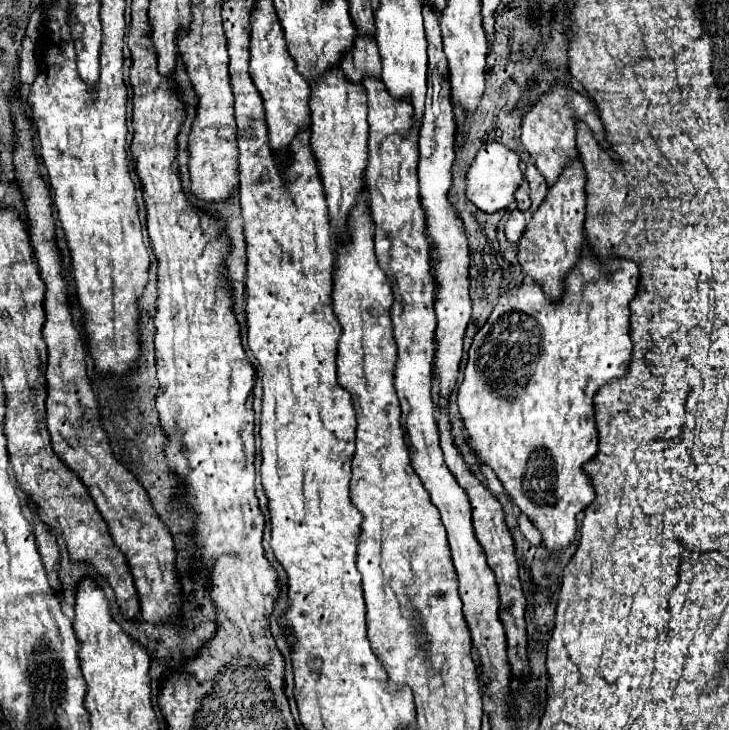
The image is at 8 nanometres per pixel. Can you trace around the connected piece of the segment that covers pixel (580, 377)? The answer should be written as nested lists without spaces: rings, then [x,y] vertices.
[[[584,249],[570,275],[566,275],[558,301],[550,301],[534,279],[524,279],[522,285],[500,297],[468,351],[464,381],[458,387],[458,407],[468,431],[468,443],[480,463],[494,469],[518,509],[540,529],[542,543],[550,551],[560,551],[572,543],[578,529],[576,513],[596,497],[592,479],[584,475],[584,463],[598,451],[592,397],[602,383],[622,377],[628,369],[632,353],[628,303],[636,295],[636,287],[636,263],[628,259],[600,263]]]

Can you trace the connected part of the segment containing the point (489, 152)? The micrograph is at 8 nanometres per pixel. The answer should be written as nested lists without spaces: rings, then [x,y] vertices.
[[[486,143],[480,147],[476,159],[468,169],[466,195],[480,211],[494,213],[506,209],[514,201],[514,193],[522,185],[522,181],[524,181],[524,173],[520,169],[520,157],[512,149],[500,143]]]

